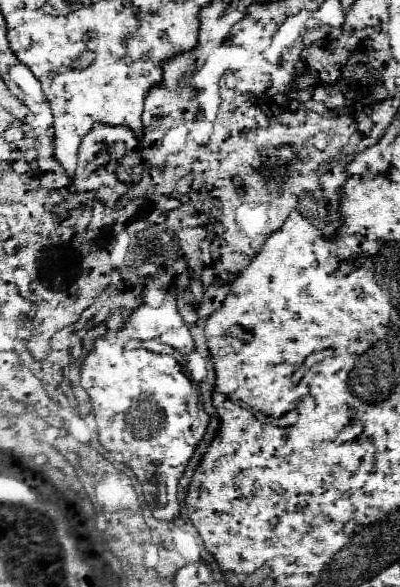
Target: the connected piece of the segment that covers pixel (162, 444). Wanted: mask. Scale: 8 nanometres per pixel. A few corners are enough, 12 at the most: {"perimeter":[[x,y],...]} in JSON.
{"perimeter":[[169,286],[81,364],[109,452],[163,474],[153,516],[179,514],[177,484],[209,414],[185,366],[129,348],[195,348]]}

